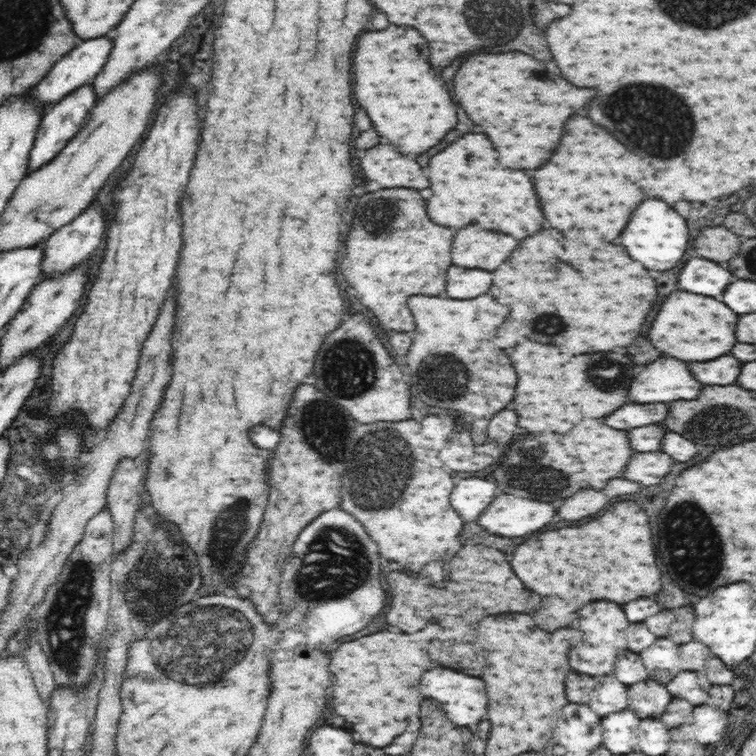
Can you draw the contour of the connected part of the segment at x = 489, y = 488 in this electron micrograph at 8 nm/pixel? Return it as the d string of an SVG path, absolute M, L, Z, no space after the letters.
M464 478L454 486L450 504L464 520L476 520L494 496L496 484L482 478Z

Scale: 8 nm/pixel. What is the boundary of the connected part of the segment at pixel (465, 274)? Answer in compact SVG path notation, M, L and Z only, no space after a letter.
M450 266L448 268L448 284L446 294L456 300L468 300L476 298L480 294L486 294L492 286L492 274L484 270L468 270Z

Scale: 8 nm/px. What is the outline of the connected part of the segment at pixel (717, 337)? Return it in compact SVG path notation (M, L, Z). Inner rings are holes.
M672 292L660 306L650 326L650 342L660 352L666 352L684 362L706 362L724 356L736 344L736 320L738 316L722 302L690 292Z

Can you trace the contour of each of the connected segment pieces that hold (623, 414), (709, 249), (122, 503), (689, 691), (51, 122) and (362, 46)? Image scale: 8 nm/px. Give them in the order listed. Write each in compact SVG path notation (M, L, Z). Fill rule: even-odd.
M626 404L622 408L618 408L616 412L608 414L608 418L604 418L604 422L616 430L632 430L638 426L648 426L648 424L656 424L662 422L668 414L668 406L666 404Z
M712 226L704 228L692 242L692 248L698 256L714 262L728 262L736 252L738 246L745 237L734 234L731 230L726 230L724 226Z
M122 459L114 469L107 490L106 508L114 523L114 555L126 551L131 543L134 521L141 507L144 474L134 465L133 459Z
M683 669L665 685L674 698L687 700L695 707L709 703L706 700L709 700L712 684L704 670L694 672Z
M93 83L84 84L80 88L76 88L74 92L70 92L66 98L62 98L60 102L52 104L52 106L46 106L43 110L43 117L36 131L36 138L34 139L34 146L30 151L28 159L28 175L38 171L39 168L49 164L53 158L58 156L60 152L70 139L74 138L83 126L86 126L88 120L90 120L91 110L97 103L95 99L95 92L93 92Z
M408 26L362 34L356 44L354 98L364 106L378 134L396 144L402 154L426 152L456 126L456 106L444 80L434 74L428 56L428 42Z

